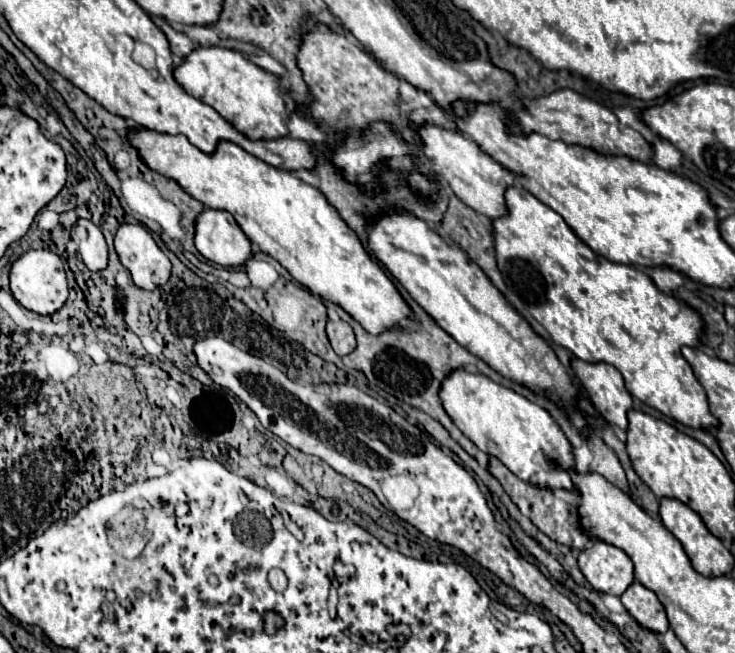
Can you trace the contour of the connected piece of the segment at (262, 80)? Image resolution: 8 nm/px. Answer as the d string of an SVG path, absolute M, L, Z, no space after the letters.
M199 47L191 51L183 65L175 67L175 79L183 89L211 105L225 121L249 139L279 139L289 135L289 111L281 95L281 79L267 73L243 53L225 47Z

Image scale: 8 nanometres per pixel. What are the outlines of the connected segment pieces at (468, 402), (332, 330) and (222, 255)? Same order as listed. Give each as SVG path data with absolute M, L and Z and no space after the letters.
M463 369L453 371L441 385L441 401L455 425L487 455L497 457L509 471L533 487L573 491L571 473L575 455L567 435L551 413L527 397L507 389L485 375L473 375Z
M329 321L327 323L327 337L331 341L331 347L337 355L347 355L355 347L355 335L349 323L345 321Z
M205 209L199 217L197 217L197 227L195 227L195 247L199 249L199 253L211 261L217 263L221 267L243 267L245 259L253 257L253 249L251 249L251 241L249 237L241 231L239 223L233 219L233 215L229 215L227 211L215 211L215 209Z

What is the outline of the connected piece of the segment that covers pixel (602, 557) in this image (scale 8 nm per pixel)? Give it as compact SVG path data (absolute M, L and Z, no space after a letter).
M593 539L589 549L579 553L579 569L595 591L623 595L633 583L633 561L615 545Z

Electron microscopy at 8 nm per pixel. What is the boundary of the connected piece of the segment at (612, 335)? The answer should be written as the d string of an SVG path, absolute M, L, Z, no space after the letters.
M519 183L507 189L505 199L509 213L493 221L499 271L509 291L527 307L529 315L545 327L551 339L587 363L613 365L623 375L627 391L665 417L693 429L717 429L719 421L709 411L705 391L693 375L693 367L689 367L689 361L681 355L681 347L699 347L703 343L701 339L707 327L701 315L675 295L657 289L651 277L641 269L613 263L591 251L559 213L541 203Z

